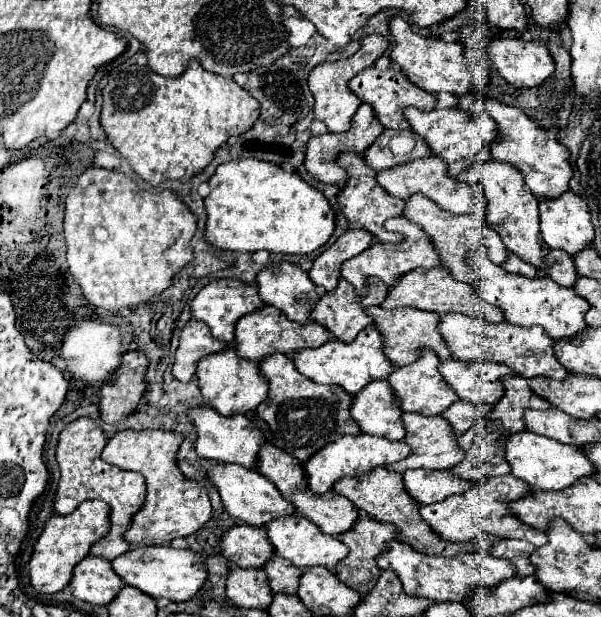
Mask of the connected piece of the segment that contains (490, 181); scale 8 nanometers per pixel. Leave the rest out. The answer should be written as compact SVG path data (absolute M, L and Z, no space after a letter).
M488 159L486 163L474 163L470 169L464 169L458 177L458 181L464 181L472 189L482 183L484 197L486 197L486 217L490 227L500 235L506 249L516 253L522 261L532 263L536 267L544 265L544 255L550 249L544 249L544 241L540 237L540 219L538 219L538 199L532 195L532 191L524 183L524 175L506 161Z

